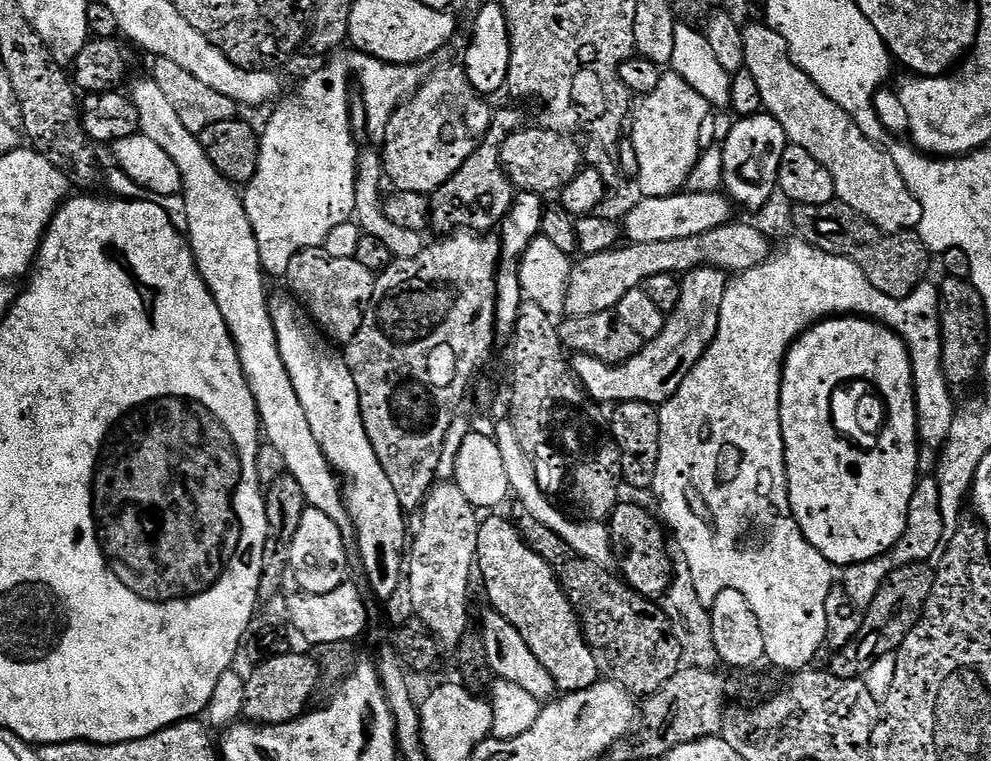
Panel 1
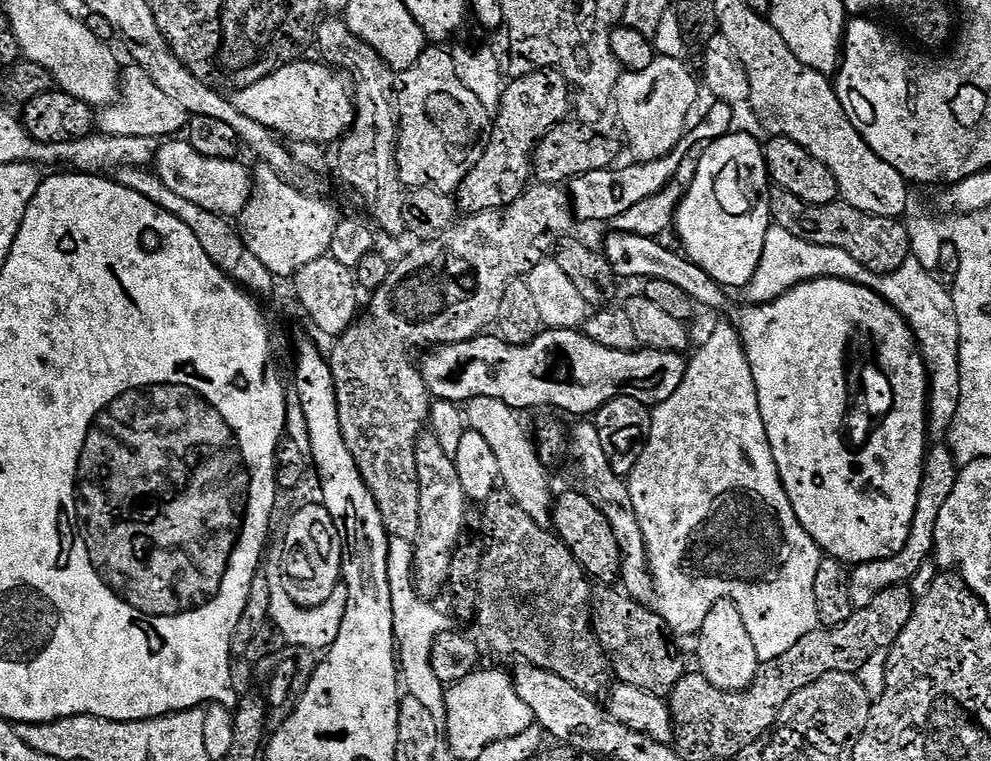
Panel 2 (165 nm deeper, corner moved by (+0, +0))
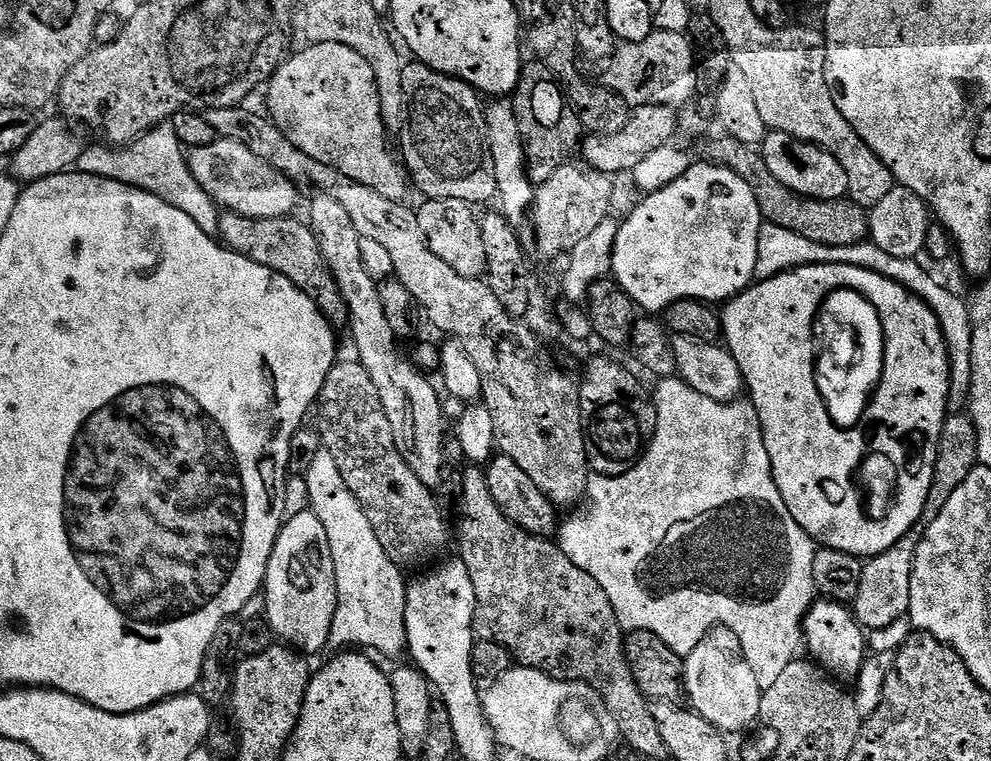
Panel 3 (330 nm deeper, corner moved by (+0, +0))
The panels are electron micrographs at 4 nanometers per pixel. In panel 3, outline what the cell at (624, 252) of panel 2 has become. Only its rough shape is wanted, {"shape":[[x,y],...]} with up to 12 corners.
{"shape":[[804,264],[722,308],[774,482],[871,558],[930,501],[930,306]]}

